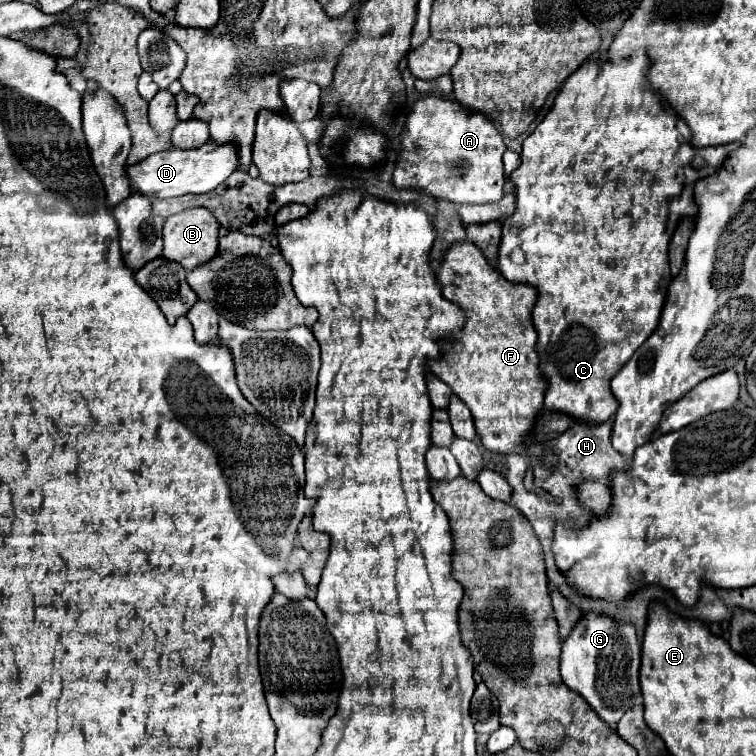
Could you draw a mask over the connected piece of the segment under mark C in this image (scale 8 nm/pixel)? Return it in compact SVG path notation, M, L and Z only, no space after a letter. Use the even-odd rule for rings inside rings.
M637 51L629 59L621 59L617 63L593 63L587 61L583 63L563 85L559 95L555 97L553 107L545 115L545 119L537 125L537 129L523 141L523 151L521 151L521 165L509 175L509 181L515 185L515 213L511 217L503 219L503 235L501 235L501 245L499 245L499 263L497 269L503 273L507 281L513 283L525 283L537 289L539 297L537 303L531 311L533 327L539 335L537 339L537 353L539 353L539 369L543 379L547 381L547 391L545 391L545 409L557 411L563 415L569 415L571 419L577 421L589 421L589 423L599 423L599 421L609 421L615 411L615 397L609 389L609 381L617 371L631 359L635 349L655 331L663 301L667 295L667 287L671 281L669 273L669 259L667 259L667 247L671 233L677 227L677 221L681 215L695 215L697 213L697 203L693 197L693 185L697 179L703 179L711 173L715 173L725 155L739 147L739 143L731 145L721 145L721 147L707 147L707 149L697 149L691 145L691 129L687 123L681 120L669 105L663 105L661 97L649 89L647 83L647 67L649 59L645 51Z

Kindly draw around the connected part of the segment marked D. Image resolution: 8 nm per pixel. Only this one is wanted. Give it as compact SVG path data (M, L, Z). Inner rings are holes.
M213 141L205 143L197 149L165 149L159 153L151 153L143 161L127 167L127 179L135 193L141 193L149 199L167 199L181 197L187 193L207 193L213 191L219 183L223 183L237 169L237 149L233 143L217 145Z

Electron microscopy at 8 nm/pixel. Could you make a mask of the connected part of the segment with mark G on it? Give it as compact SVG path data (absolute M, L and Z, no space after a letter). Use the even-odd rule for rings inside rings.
M589 613L579 619L561 651L561 677L565 685L579 693L601 721L615 725L623 713L635 705L639 689L639 637L631 623L617 623L609 617Z

